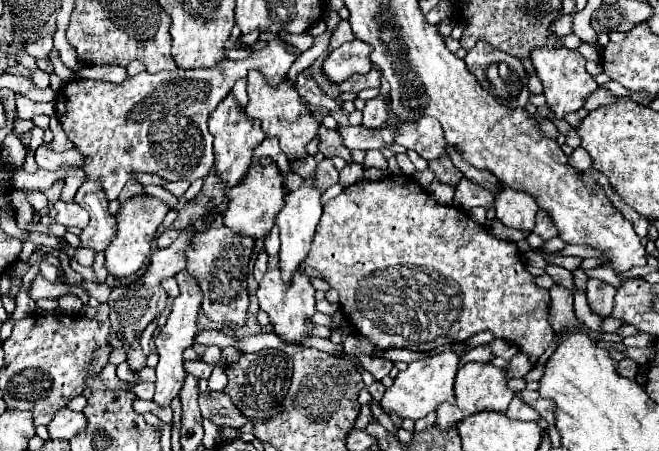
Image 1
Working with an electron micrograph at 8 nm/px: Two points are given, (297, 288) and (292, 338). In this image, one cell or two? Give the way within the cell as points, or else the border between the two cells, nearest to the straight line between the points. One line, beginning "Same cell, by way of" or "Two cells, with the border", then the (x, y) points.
Same cell, by way of (293, 332)

